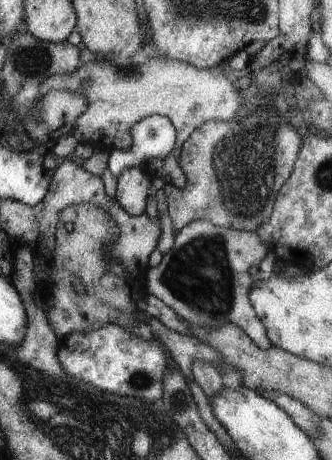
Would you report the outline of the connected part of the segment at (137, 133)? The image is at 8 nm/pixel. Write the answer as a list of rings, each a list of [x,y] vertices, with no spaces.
[[[154,114],[135,123],[130,129],[130,137],[128,149],[109,151],[107,166],[117,179],[126,168],[148,166],[153,160],[162,163],[162,159],[174,149],[176,133],[174,124],[166,116]]]

